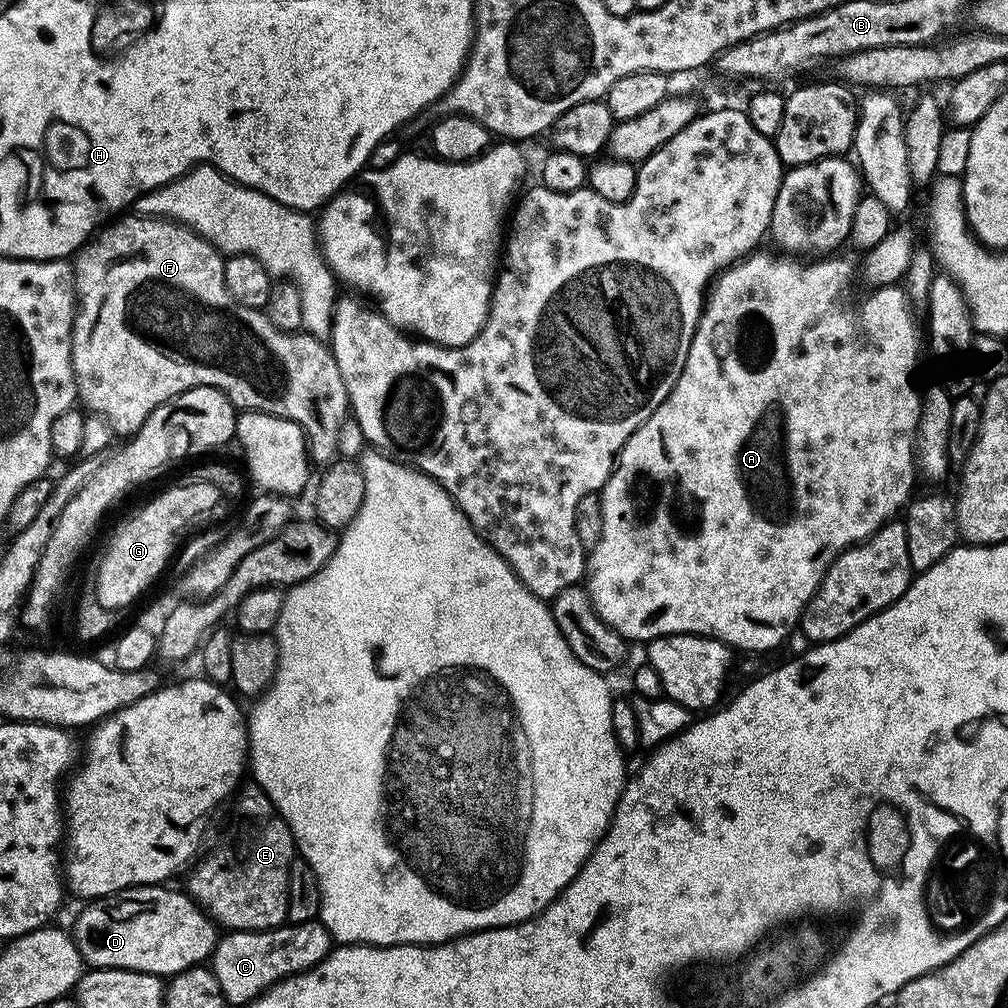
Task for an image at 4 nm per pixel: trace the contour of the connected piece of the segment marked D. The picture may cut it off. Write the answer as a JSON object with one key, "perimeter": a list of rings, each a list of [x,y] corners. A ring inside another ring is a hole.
{"perimeter":[[[168,886],[127,888],[117,896],[106,896],[87,905],[76,920],[74,939],[84,955],[85,965],[97,968],[121,968],[131,972],[145,972],[151,976],[171,978],[188,968],[207,965],[216,953],[218,925],[196,901],[183,891],[171,892]]]}

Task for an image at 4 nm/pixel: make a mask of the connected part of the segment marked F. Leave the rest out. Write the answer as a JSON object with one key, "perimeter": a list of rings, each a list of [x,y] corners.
{"perimeter":[[[128,214],[109,223],[74,260],[78,307],[76,325],[72,331],[72,357],[79,403],[85,404],[83,407],[91,415],[104,419],[117,437],[131,438],[142,430],[142,426],[146,426],[150,414],[154,414],[154,410],[158,410],[163,404],[168,404],[174,398],[195,388],[216,388],[226,393],[228,401],[245,413],[260,412],[263,415],[277,416],[279,419],[289,420],[304,428],[310,445],[311,459],[317,465],[320,463],[320,466],[333,463],[340,456],[338,434],[342,434],[342,426],[350,418],[350,405],[346,382],[342,382],[342,370],[338,370],[338,362],[332,354],[331,347],[307,334],[283,333],[270,322],[267,311],[236,304],[230,290],[226,290],[225,263],[225,257],[209,240],[204,240],[192,229],[185,228],[183,224],[159,218],[145,218],[139,214]]]}

